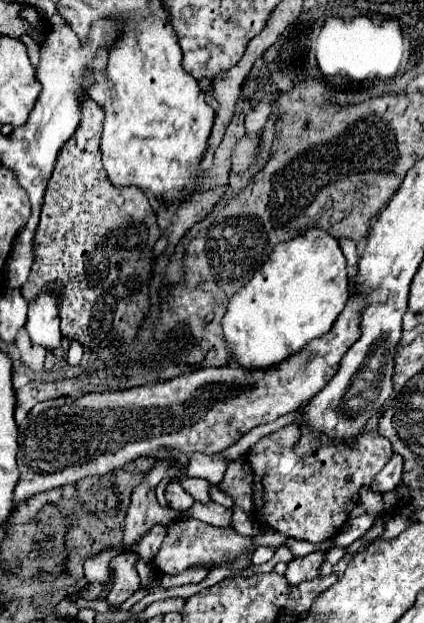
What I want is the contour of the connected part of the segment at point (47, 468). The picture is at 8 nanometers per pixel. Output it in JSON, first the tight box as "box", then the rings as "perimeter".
{"box":[16,297,362,505],"perimeter":[[[350,297],[344,311],[336,319],[332,331],[322,339],[316,339],[298,351],[296,355],[288,357],[282,367],[282,385],[280,385],[280,367],[264,369],[264,371],[244,371],[236,365],[228,365],[224,369],[200,369],[194,373],[186,373],[174,377],[164,383],[134,387],[128,391],[114,391],[114,393],[88,393],[82,397],[58,397],[38,403],[26,419],[18,425],[18,467],[20,467],[20,481],[16,485],[16,505],[22,499],[28,499],[36,493],[50,491],[54,487],[76,483],[90,475],[104,475],[112,469],[118,469],[138,457],[148,457],[158,451],[158,447],[166,445],[170,449],[180,449],[184,453],[218,453],[226,447],[234,445],[244,433],[250,429],[270,423],[290,411],[296,411],[304,399],[310,399],[332,379],[332,371],[336,371],[344,351],[356,341],[358,319],[362,303],[356,297]]]}

